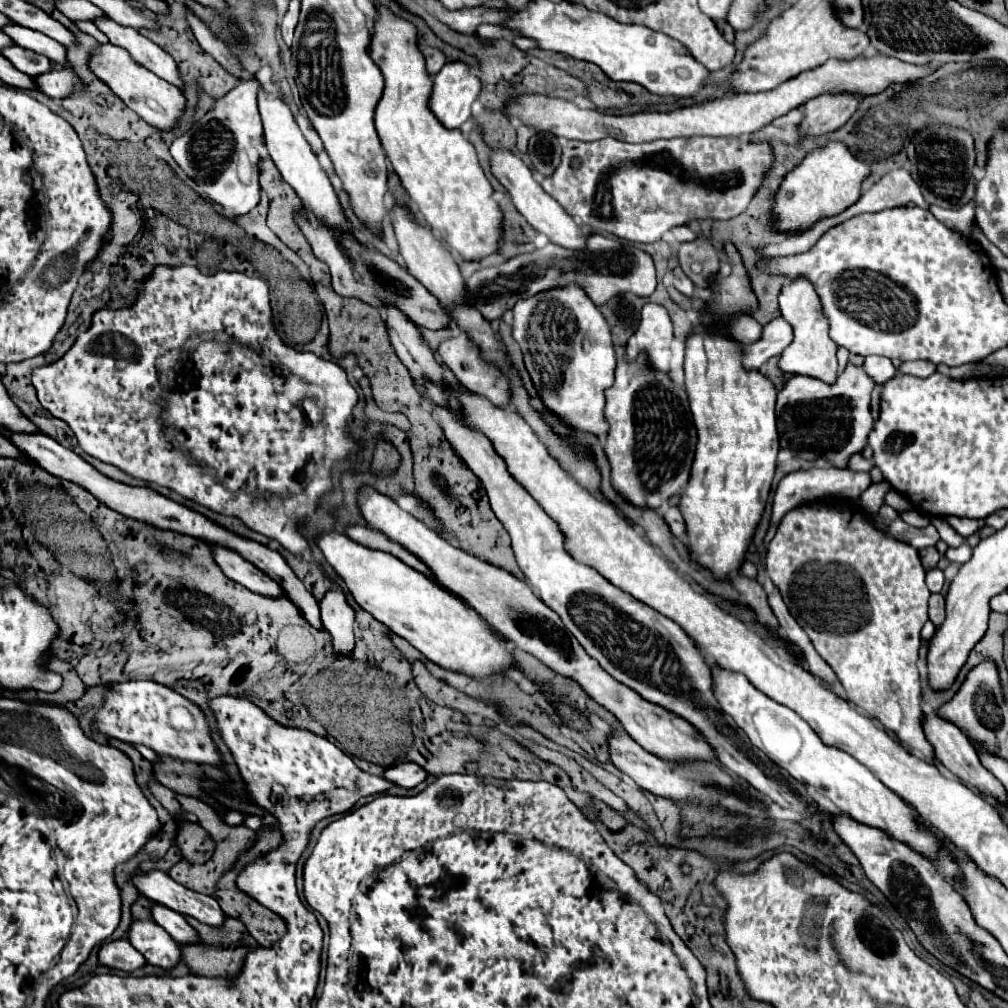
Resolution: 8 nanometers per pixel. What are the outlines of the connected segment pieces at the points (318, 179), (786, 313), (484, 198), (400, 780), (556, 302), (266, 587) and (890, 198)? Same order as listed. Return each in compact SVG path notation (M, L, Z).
M261 87L261 91L257 93L257 101L259 101L259 115L263 121L263 129L265 129L265 143L267 143L267 151L273 159L273 163L277 165L279 173L283 175L283 179L295 189L295 193L299 195L299 199L307 205L309 209L323 219L325 223L329 223L331 227L337 227L341 231L349 231L343 211L341 211L341 203L333 191L333 185L329 183L327 175L321 171L319 161L315 157L315 153L311 151L309 143L305 141L299 125L295 123L291 109L287 107L287 103L281 97L273 97L265 87Z
M795 279L793 283L787 283L781 289L778 297L779 310L783 319L793 327L793 341L791 345L781 353L777 367L785 375L809 375L815 379L823 379L825 383L835 383L839 369L837 369L837 343L827 333L827 319L817 311L819 299L813 285L807 279Z
M377 9L371 57L385 77L385 91L375 111L375 127L387 159L411 197L419 217L463 261L483 261L499 251L503 237L503 213L493 199L493 187L479 167L473 145L459 129L447 131L429 111L431 77L417 49L417 29L387 11Z
M397 763L387 767L383 777L389 779L393 785L399 785L403 789L413 789L427 779L427 773L417 763Z
M567 285L517 301L513 313L513 339L521 347L525 369L545 409L557 415L567 427L603 439L609 431L603 417L603 391L613 385L617 359L609 325L599 309L589 303L583 289Z
M211 545L213 547L213 559L215 563L221 567L221 571L241 583L243 587L247 587L253 593L265 595L265 597L283 597L283 589L269 577L265 575L261 569L257 569L253 563L249 563L247 559L243 559L237 551L223 547L223 545Z
M895 169L883 175L863 197L849 207L841 217L855 217L859 213L879 213L887 207L903 207L907 203L915 203L923 209L929 209L929 203L925 203L919 185L911 179L909 171Z

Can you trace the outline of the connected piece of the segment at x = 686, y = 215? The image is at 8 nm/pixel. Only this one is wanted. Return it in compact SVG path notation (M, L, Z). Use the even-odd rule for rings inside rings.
M605 137L599 141L591 141L591 143L583 143L583 141L565 141L563 145L563 155L561 155L561 165L557 167L557 171L553 173L553 177L547 177L541 185L543 189L577 221L589 225L593 231L597 233L611 233L615 237L627 239L627 241L637 241L637 243L655 243L663 237L665 231L679 227L679 225L689 225L695 219L731 219L737 217L739 213L745 211L745 207L749 205L749 201L753 199L753 195L759 191L759 187L765 181L767 171L773 167L773 145L769 141L741 141L739 137L689 137L689 139L657 139L651 143L625 143L613 137Z

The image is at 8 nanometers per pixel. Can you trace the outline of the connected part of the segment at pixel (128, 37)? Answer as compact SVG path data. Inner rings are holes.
M103 15L101 19L93 19L93 23L97 25L99 31L103 31L109 41L117 47L123 47L131 53L131 57L147 67L149 71L153 71L157 77L181 87L181 79L177 73L177 65L173 61L171 55L167 55L159 45L155 45L151 39L147 39L145 35L141 35L137 29L133 27L125 27L115 23L113 19L109 19L107 15Z

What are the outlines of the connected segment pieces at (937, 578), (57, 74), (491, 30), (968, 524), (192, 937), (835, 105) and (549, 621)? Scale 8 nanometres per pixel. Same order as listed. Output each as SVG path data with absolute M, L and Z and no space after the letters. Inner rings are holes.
M929 569L927 571L927 587L929 587L929 591L931 593L941 593L941 587L943 587L943 571L939 571L939 569Z
M69 67L37 75L35 83L37 83L37 89L51 99L67 97L75 87L79 87L79 79Z
M485 23L477 27L475 35L477 35L477 37L483 37L483 39L499 39L499 37L503 37L503 39L513 39L513 37L515 37L515 35L511 35L509 31L497 27L497 25L485 25Z
M947 517L947 521L951 523L951 527L963 535L963 537L969 537L973 535L977 529L985 527L985 519L957 519L957 517Z
M149 905L149 913L151 919L157 921L157 925L161 925L179 945L189 945L189 943L199 943L199 937L195 933L193 927L187 925L187 921L183 919L181 913L167 909L163 905Z
M849 93L815 97L803 107L803 119L799 123L799 131L805 137L821 137L825 133L837 131L855 113L859 103L861 97Z
M363 485L357 493L357 507L363 515L363 519L385 533L389 539L401 543L413 555L417 555L427 567L435 573L437 579L455 595L459 595L463 601L467 601L469 607L473 607L481 619L485 619L493 629L497 629L503 637L507 637L515 647L531 653L541 663L551 667L555 673L565 675L573 681L577 681L585 693L595 699L599 705L609 709L619 723L625 727L625 731L637 739L641 747L651 751L653 755L669 761L715 761L715 753L705 743L705 739L699 735L699 731L689 725L689 721L677 717L675 713L653 705L641 695L637 695L633 689L617 683L601 665L589 657L583 647L577 643L569 631L565 631L565 625L561 623L561 617L553 609L549 609L533 591L531 587L507 573L505 569L499 569L487 561L481 561L469 551L457 549L449 545L437 531L427 527L425 523L417 521L413 515L403 511L393 499L381 495L369 485Z

